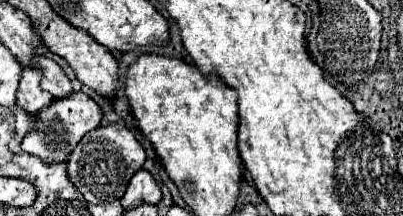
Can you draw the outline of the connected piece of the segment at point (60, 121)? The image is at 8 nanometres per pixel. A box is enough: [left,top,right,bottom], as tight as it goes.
[22,93,104,163]

